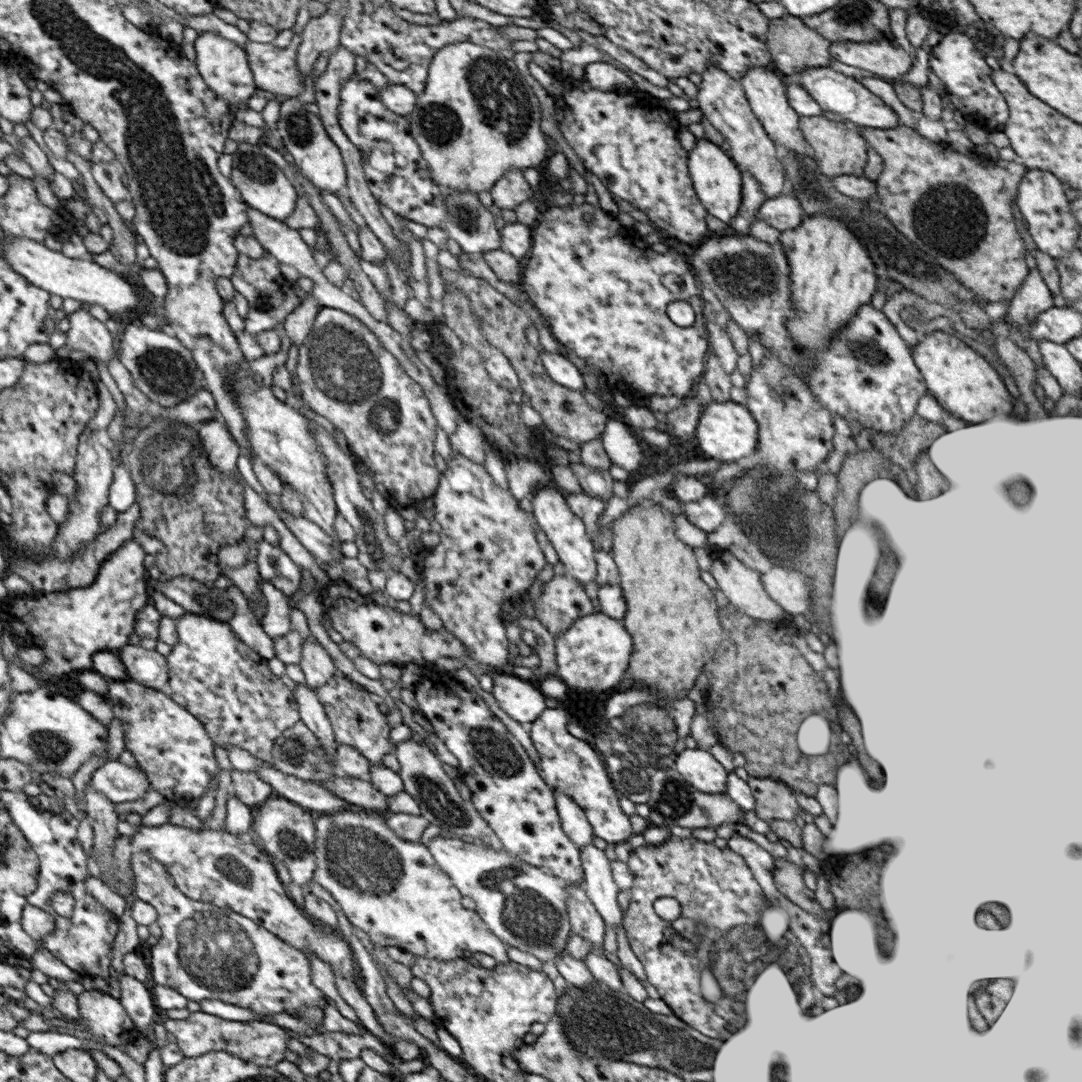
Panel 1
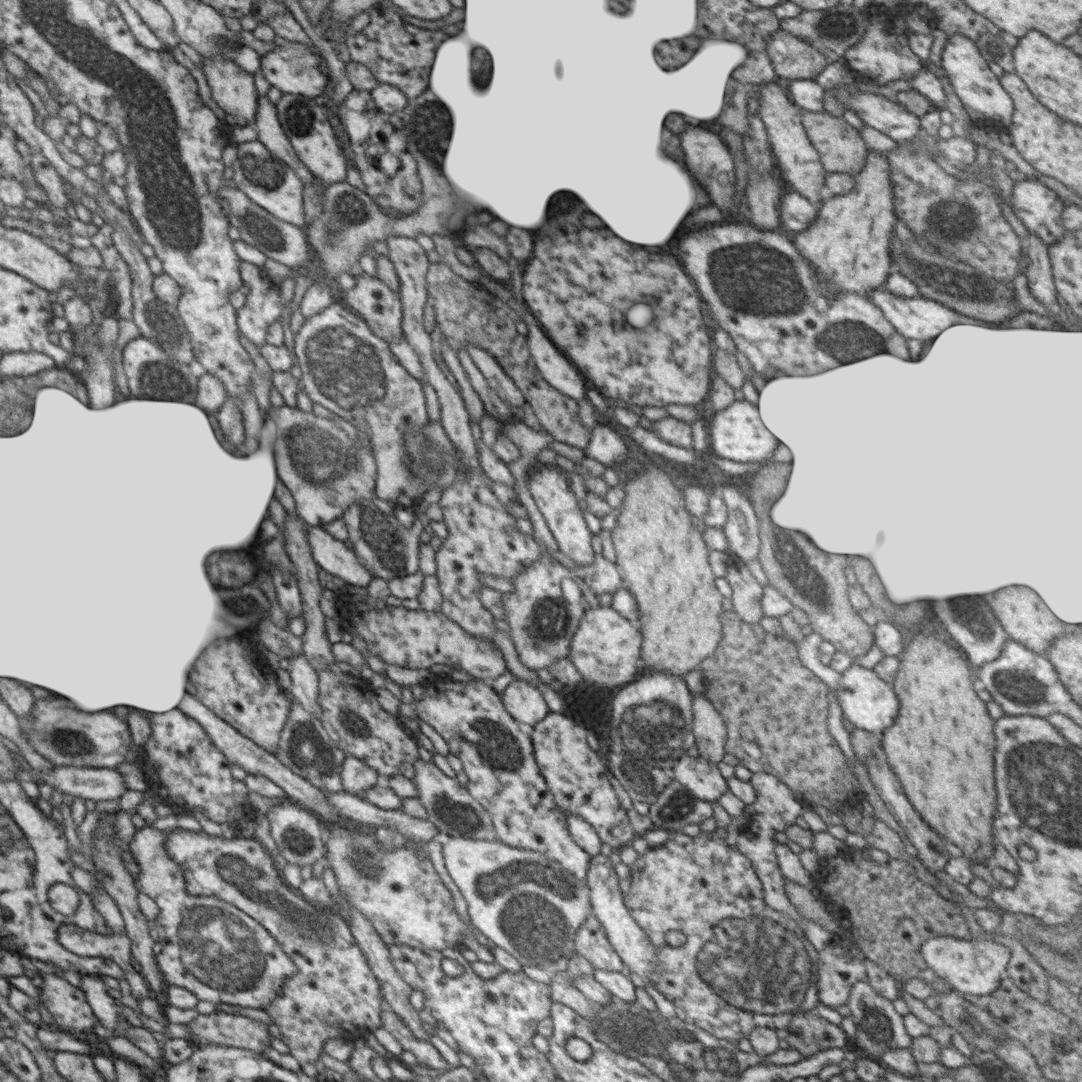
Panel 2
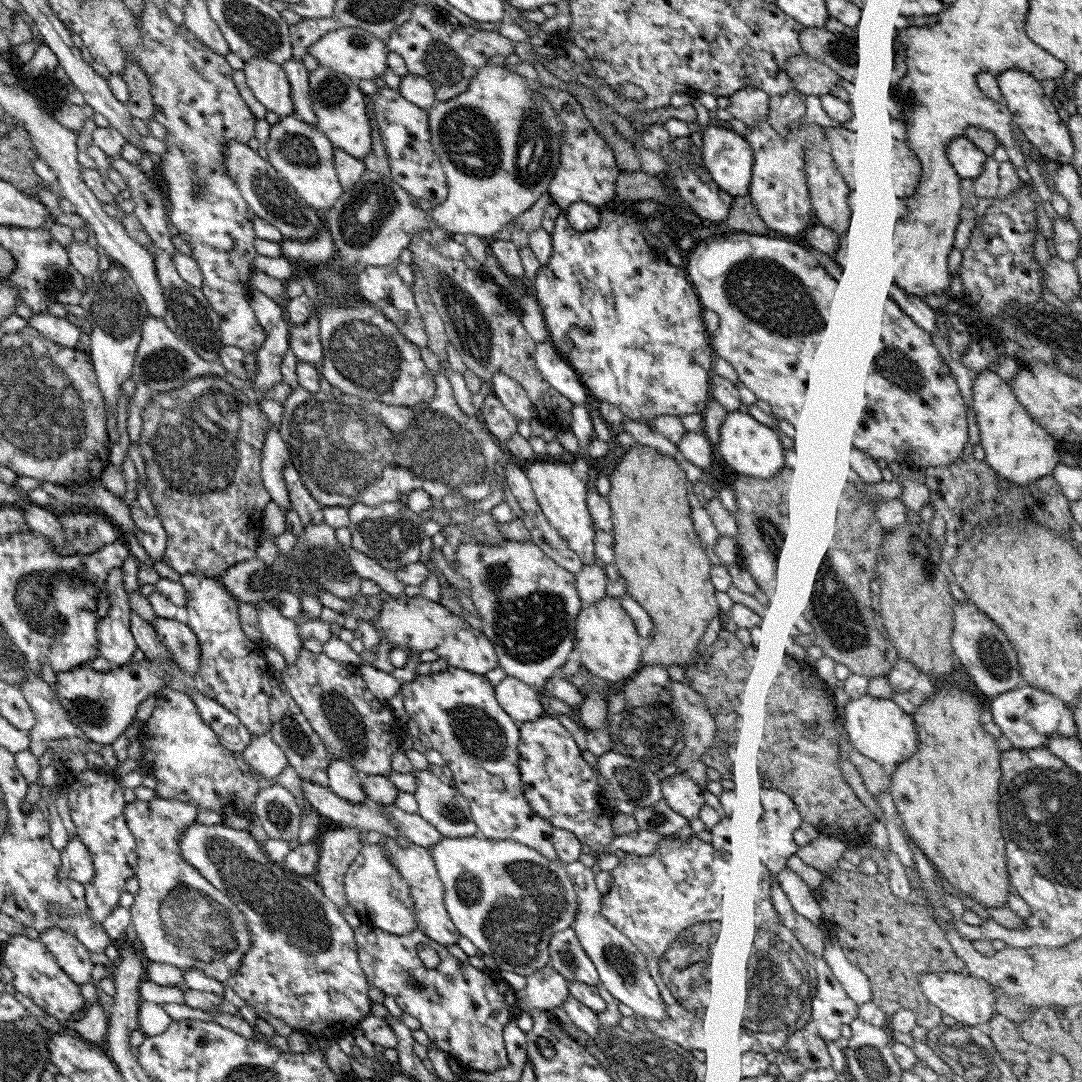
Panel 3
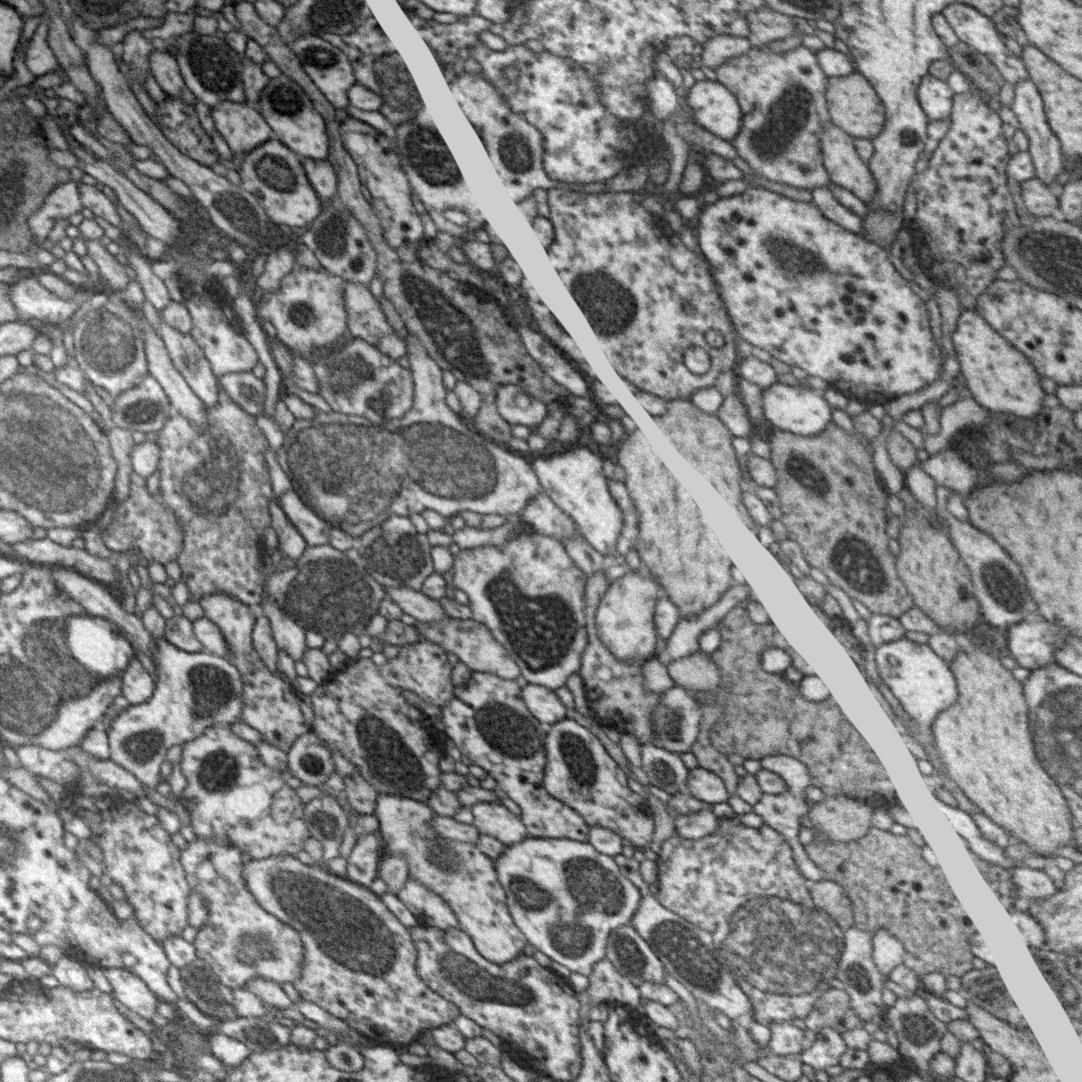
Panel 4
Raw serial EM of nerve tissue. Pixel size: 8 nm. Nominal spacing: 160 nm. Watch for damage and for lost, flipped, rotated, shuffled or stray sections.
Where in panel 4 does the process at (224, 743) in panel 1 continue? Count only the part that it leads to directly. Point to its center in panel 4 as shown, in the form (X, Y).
(271, 706)

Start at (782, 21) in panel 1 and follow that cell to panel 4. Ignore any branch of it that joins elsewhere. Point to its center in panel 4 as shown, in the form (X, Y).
(766, 25)

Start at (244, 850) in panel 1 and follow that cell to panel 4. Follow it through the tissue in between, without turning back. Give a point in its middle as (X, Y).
(360, 964)

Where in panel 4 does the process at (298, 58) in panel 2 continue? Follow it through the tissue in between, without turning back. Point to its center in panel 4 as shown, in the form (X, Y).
(333, 72)

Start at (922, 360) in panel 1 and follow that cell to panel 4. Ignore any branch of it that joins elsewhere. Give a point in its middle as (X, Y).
(1003, 380)

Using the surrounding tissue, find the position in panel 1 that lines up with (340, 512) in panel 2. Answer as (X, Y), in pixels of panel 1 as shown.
(340, 512)

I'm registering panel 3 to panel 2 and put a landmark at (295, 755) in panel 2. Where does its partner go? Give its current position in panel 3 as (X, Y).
(279, 736)

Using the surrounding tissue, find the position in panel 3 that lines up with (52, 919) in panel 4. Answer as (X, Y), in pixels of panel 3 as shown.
(3, 868)

